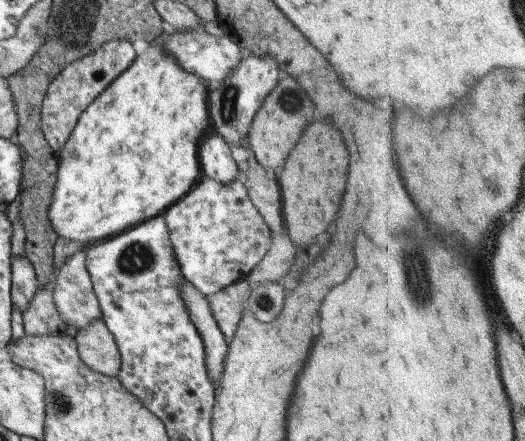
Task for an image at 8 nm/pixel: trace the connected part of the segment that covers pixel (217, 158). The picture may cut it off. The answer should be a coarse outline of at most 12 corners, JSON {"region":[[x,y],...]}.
{"region":[[216,132],[201,141],[200,174],[217,183],[243,177]]}

